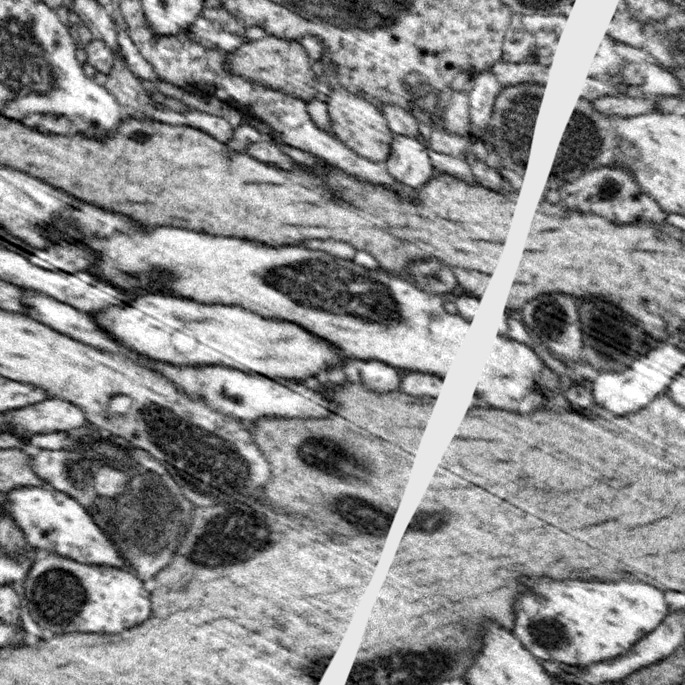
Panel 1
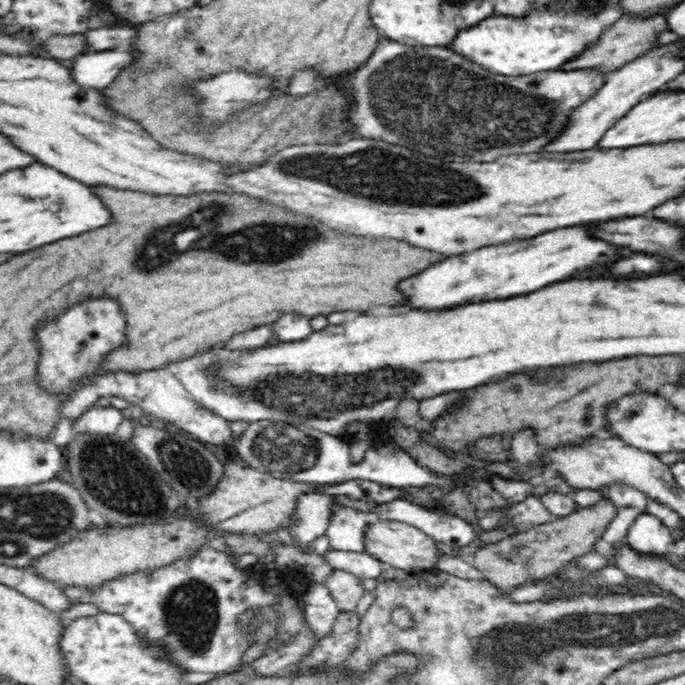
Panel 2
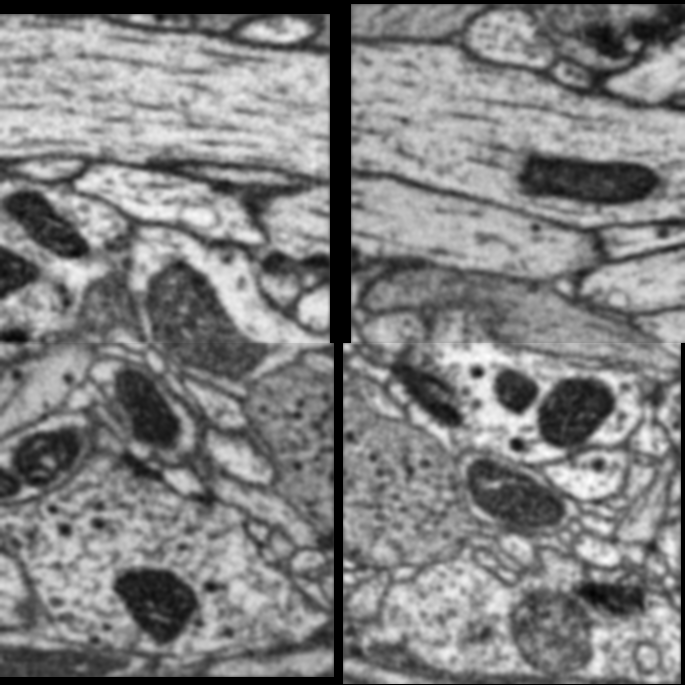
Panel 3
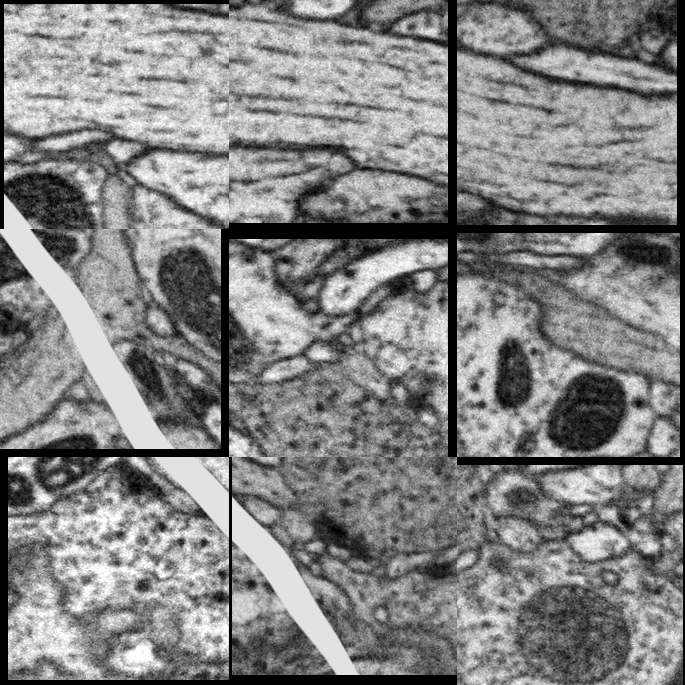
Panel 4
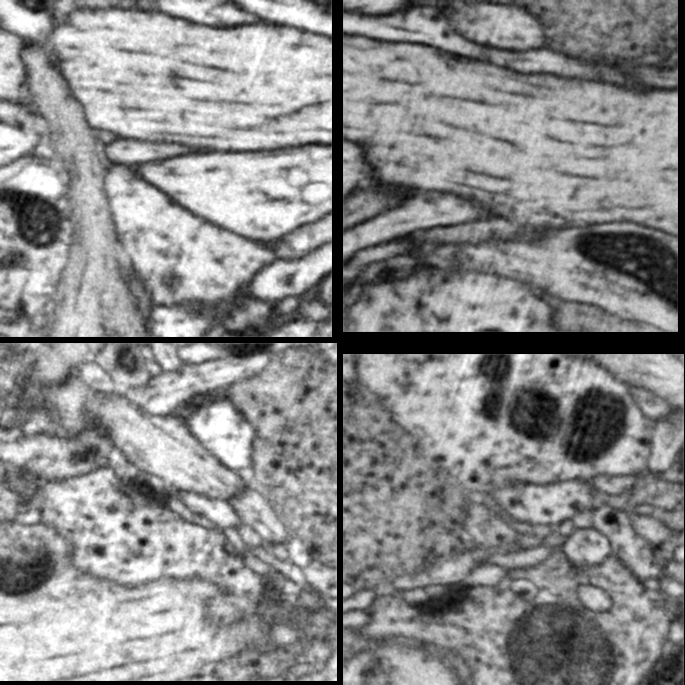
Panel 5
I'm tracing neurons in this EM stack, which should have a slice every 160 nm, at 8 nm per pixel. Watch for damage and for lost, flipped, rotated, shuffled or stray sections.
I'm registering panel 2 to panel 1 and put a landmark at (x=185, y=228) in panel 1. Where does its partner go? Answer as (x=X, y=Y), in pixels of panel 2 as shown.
(x=520, y=370)

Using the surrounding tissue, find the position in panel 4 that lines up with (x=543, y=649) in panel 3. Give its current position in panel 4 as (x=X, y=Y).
(x=561, y=646)

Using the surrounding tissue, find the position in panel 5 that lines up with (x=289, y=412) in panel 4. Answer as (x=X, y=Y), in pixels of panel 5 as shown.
(x=283, y=403)

